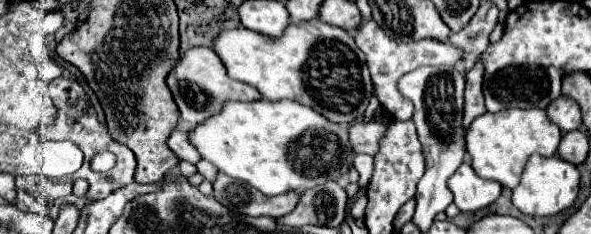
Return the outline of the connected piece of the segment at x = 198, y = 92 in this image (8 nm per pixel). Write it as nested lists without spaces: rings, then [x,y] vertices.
[[[191,47],[185,51],[181,61],[173,67],[173,71],[167,77],[167,85],[175,97],[175,103],[181,111],[181,125],[179,127],[189,127],[195,129],[199,123],[205,119],[221,113],[223,101],[257,101],[261,99],[261,93],[241,81],[235,81],[227,75],[223,61],[217,57],[217,53],[209,47]]]

